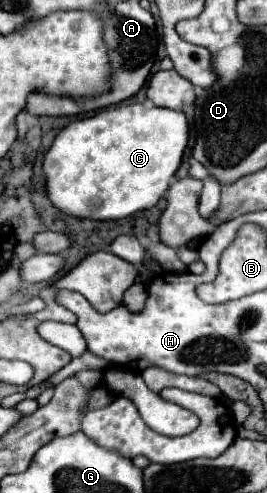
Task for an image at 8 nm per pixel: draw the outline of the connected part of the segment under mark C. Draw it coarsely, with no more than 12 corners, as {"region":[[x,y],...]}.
{"region":[[132,103],[64,127],[44,157],[68,215],[154,207],[182,111]]}

